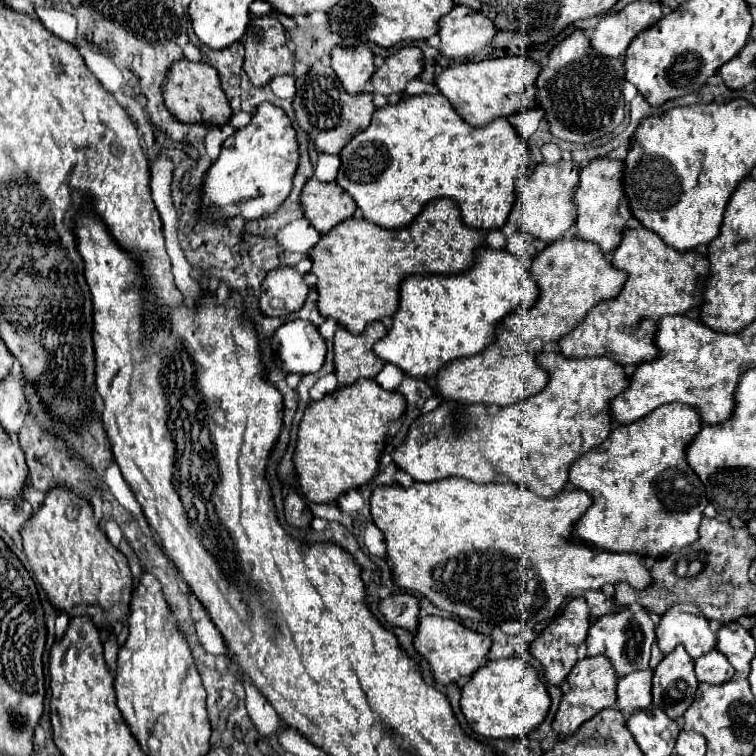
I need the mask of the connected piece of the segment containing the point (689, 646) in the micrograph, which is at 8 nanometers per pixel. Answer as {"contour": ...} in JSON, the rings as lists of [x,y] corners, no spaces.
{"contour":[[[670,606],[656,626],[656,642],[664,654],[682,644],[696,660],[716,648],[716,634],[694,606]]]}

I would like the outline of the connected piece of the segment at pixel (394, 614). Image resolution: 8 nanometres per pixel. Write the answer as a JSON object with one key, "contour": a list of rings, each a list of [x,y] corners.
{"contour":[[[392,594],[380,602],[380,610],[394,626],[402,626],[408,630],[418,628],[420,600],[414,594]]]}

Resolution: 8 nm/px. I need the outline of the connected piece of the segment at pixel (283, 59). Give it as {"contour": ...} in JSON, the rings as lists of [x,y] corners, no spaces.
{"contour":[[[260,16],[260,18],[254,18],[248,24],[246,40],[244,40],[244,50],[246,50],[244,72],[248,74],[248,78],[250,78],[250,82],[254,86],[266,86],[274,76],[292,74],[294,72],[294,60],[296,58],[294,58],[294,52],[288,48],[286,30],[278,22],[276,16]]]}

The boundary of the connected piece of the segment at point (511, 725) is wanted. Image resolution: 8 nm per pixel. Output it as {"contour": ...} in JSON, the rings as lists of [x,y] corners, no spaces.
{"contour":[[[504,658],[486,662],[476,670],[472,680],[462,688],[460,706],[476,734],[488,738],[512,738],[528,736],[542,724],[550,708],[550,696],[530,664],[522,658]]]}

